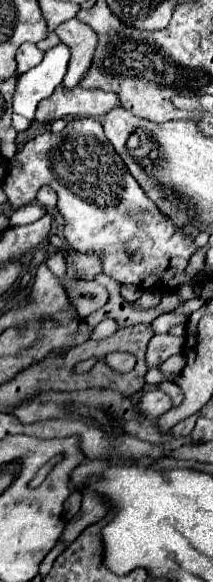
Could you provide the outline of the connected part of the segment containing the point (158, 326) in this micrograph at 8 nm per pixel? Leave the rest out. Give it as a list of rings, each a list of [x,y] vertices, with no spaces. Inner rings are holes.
[[[166,314],[166,316],[158,316],[150,326],[152,326],[152,330],[156,332],[156,334],[164,334],[166,330],[170,330],[172,326],[176,326],[176,324],[182,324],[182,322],[186,322],[186,318],[184,316],[174,316],[174,314]]]

